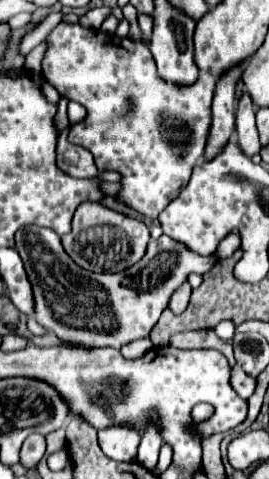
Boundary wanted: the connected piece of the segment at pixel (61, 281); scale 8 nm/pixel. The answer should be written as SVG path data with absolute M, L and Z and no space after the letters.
M26 226L16 232L16 250L24 262L28 280L34 292L34 318L46 330L52 330L60 340L90 346L90 348L116 348L120 350L124 344L130 344L140 338L148 338L152 326L158 322L162 310L168 306L170 294L186 280L190 272L204 274L214 266L214 256L198 256L188 248L182 248L176 240L170 240L162 234L158 240L150 240L144 258L130 266L128 272L118 274L94 274L80 268L62 248L60 236L50 228L40 226Z

